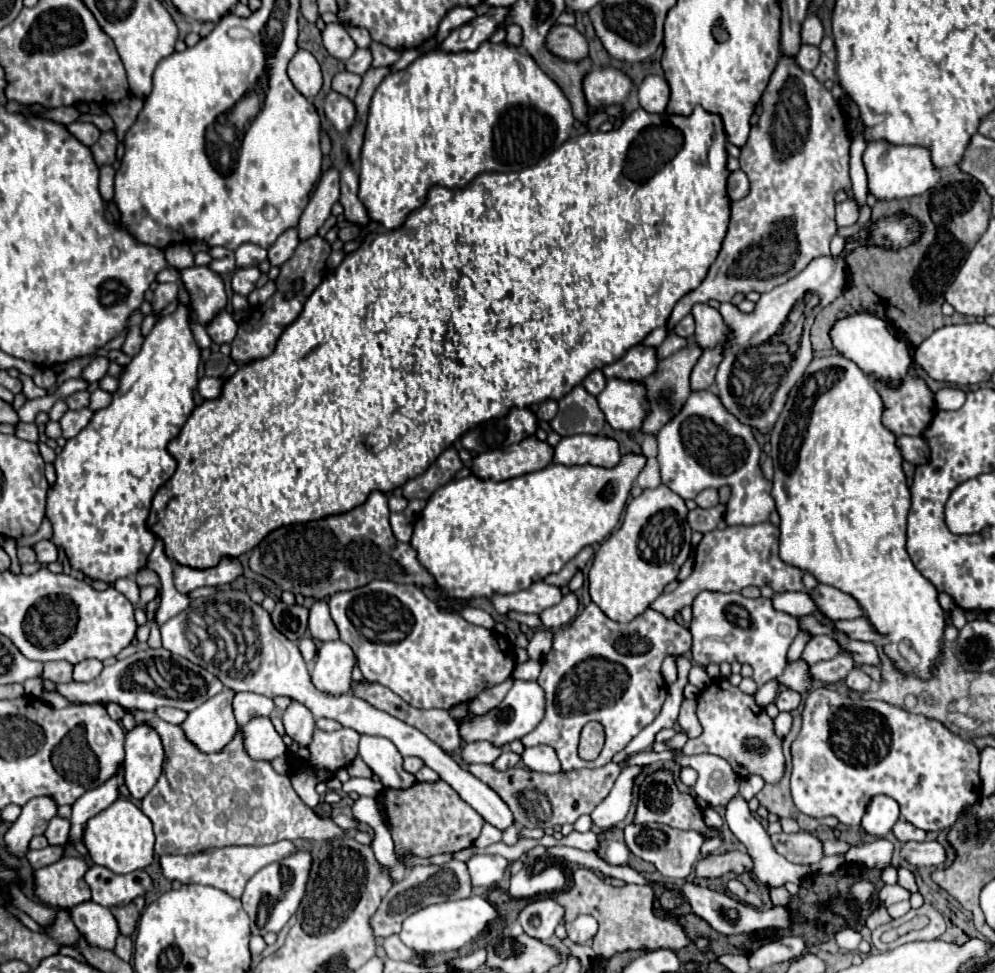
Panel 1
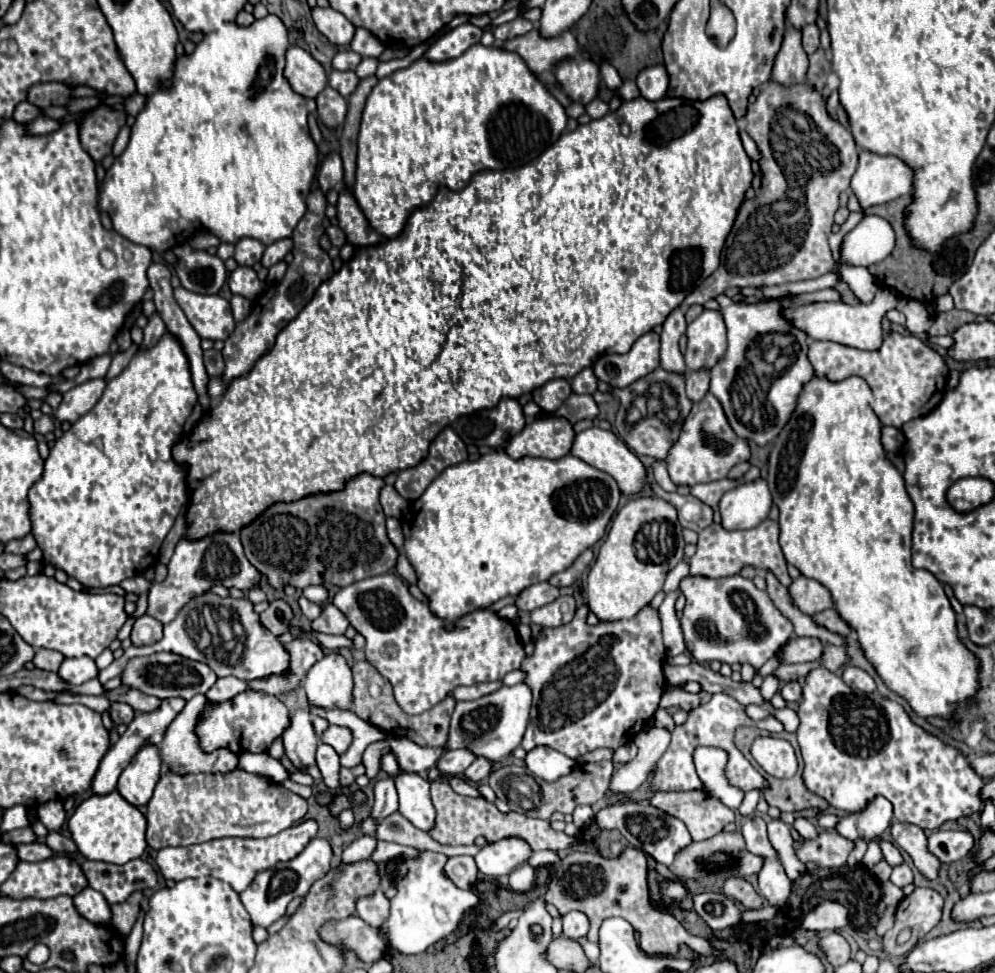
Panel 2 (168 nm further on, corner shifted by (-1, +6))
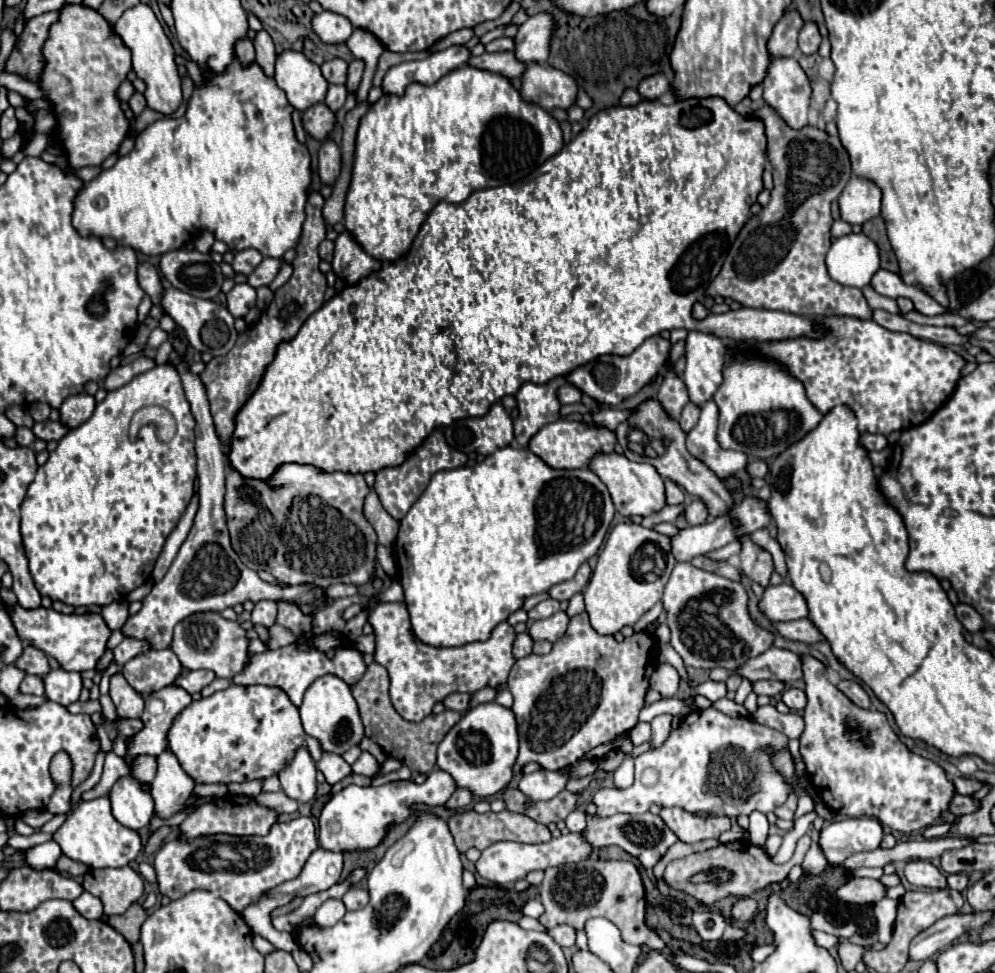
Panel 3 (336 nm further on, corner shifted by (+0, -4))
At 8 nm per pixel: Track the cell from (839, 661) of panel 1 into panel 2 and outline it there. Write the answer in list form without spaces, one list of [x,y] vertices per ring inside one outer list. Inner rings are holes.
[[[803,662],[803,664],[781,664],[773,674],[783,680],[783,682],[791,682],[791,680],[799,680],[805,678],[815,666],[823,666],[821,662]]]

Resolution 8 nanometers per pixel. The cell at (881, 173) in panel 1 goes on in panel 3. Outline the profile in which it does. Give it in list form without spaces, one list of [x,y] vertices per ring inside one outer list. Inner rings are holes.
[[[852,176],[838,198],[840,218],[848,224],[864,224],[880,214],[880,198],[882,192],[874,182]]]

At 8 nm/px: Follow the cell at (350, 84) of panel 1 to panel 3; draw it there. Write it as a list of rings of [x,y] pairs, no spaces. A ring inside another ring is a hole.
[[[336,84],[328,86],[328,94],[326,94],[324,104],[332,112],[336,112],[336,110],[340,110],[344,106],[344,102],[346,102],[346,86],[336,86]]]

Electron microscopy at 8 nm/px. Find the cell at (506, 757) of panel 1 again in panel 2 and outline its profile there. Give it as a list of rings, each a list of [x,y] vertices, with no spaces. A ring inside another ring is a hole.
[[[477,758],[467,770],[465,770],[465,776],[469,778],[469,780],[473,780],[473,782],[483,782],[489,774],[491,774],[491,770],[493,770],[493,766],[495,766],[495,762],[487,762],[487,758]]]

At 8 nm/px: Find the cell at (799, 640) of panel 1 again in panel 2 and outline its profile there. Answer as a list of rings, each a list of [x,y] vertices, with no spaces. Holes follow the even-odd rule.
[[[773,674],[765,676],[765,678],[763,678],[763,684],[761,684],[759,690],[761,690],[761,694],[763,694],[765,700],[771,700],[771,698],[779,692],[779,678],[773,676]]]

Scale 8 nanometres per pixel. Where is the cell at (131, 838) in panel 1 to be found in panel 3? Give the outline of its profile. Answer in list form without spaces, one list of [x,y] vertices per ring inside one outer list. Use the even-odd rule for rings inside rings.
[[[108,796],[94,798],[90,802],[80,802],[66,822],[54,832],[54,842],[62,848],[64,856],[82,862],[90,868],[120,868],[128,866],[142,850],[142,842],[138,832],[122,826],[110,812]]]

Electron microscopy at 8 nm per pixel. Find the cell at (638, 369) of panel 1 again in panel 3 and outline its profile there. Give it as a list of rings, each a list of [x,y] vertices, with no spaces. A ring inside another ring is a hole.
[[[652,336],[652,338],[644,340],[630,356],[614,356],[614,354],[600,356],[600,358],[592,360],[592,362],[586,362],[586,364],[574,368],[574,372],[566,374],[566,380],[570,384],[574,384],[582,394],[588,394],[590,398],[594,398],[600,404],[618,406],[624,398],[634,396],[656,374],[662,372],[666,360],[668,360],[670,348],[672,348],[670,340],[664,340],[662,336]]]

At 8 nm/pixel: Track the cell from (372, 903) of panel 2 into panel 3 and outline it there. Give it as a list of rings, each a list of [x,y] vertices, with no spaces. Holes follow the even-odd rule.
[[[350,888],[344,898],[342,898],[342,902],[346,902],[348,910],[358,910],[358,908],[364,908],[368,904],[368,892],[362,888]]]

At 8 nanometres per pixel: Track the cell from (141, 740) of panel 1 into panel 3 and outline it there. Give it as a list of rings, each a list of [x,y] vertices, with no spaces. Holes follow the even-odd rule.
[[[132,776],[120,778],[112,786],[108,798],[112,802],[114,818],[130,830],[144,828],[154,816],[154,800],[150,792],[144,792],[142,782]]]

